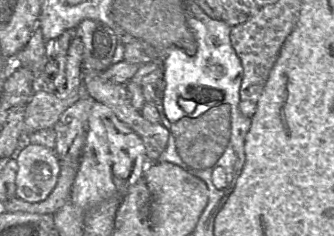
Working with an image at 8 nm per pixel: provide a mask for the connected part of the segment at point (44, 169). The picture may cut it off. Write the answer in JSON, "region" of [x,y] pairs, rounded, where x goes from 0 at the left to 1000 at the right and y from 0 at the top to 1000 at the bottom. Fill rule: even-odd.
{"region":[[[72,606],[48,644],[54,695],[48,835],[93,860],[132,852],[156,818],[186,691],[156,631],[120,610]]]}

